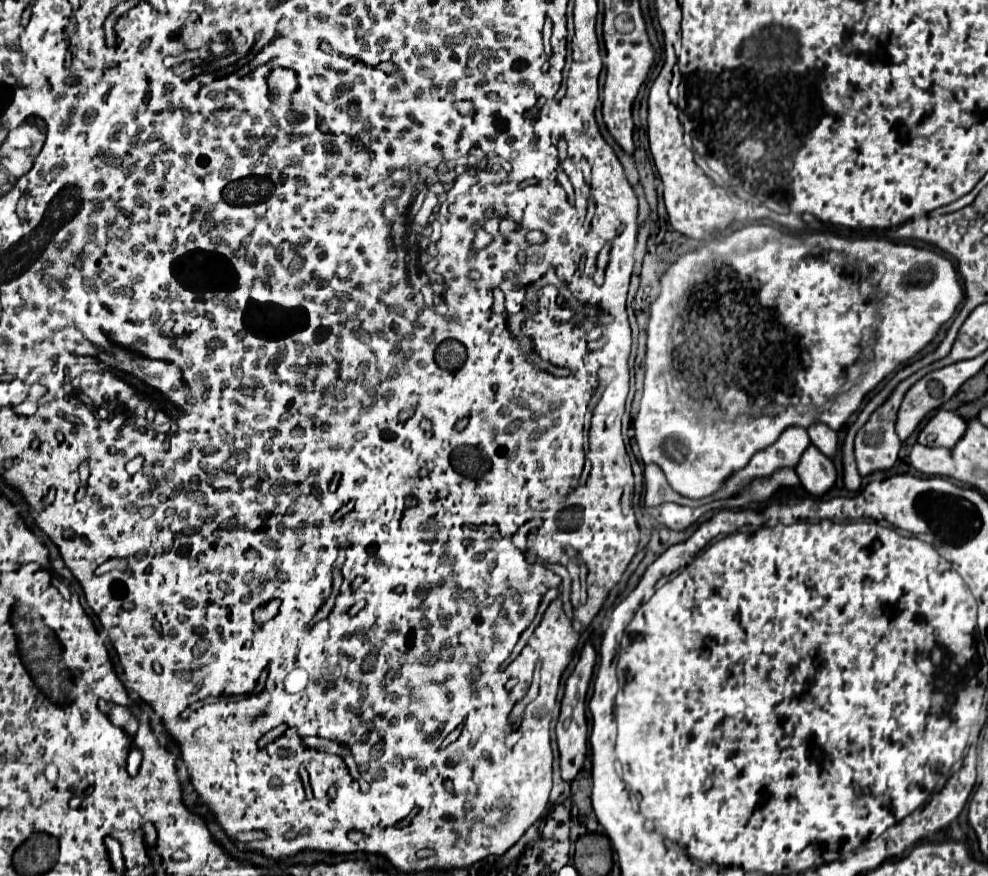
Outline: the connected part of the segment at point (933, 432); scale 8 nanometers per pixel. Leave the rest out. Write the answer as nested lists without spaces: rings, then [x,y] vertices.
[[[937,410],[919,434],[919,444],[931,448],[953,448],[965,434],[967,420],[951,410]]]

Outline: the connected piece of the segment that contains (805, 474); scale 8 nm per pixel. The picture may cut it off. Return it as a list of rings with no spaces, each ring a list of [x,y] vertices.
[[[811,446],[811,450],[807,450],[807,454],[803,454],[803,458],[797,466],[797,476],[803,484],[803,488],[811,496],[823,496],[833,488],[833,484],[837,480],[837,470],[825,454],[821,454],[815,446]]]

